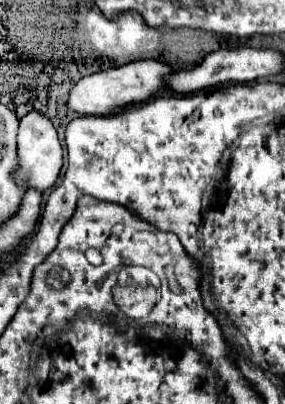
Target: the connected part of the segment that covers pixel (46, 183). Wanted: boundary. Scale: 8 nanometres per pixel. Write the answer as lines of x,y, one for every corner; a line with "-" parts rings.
30,111
22,117
20,129
18,129
18,157
20,157
20,169
16,171
16,181
22,183
22,177
28,177
28,183
32,189
46,191
52,187
60,175
62,169
62,145
58,141
56,127
52,125
50,117
42,111

